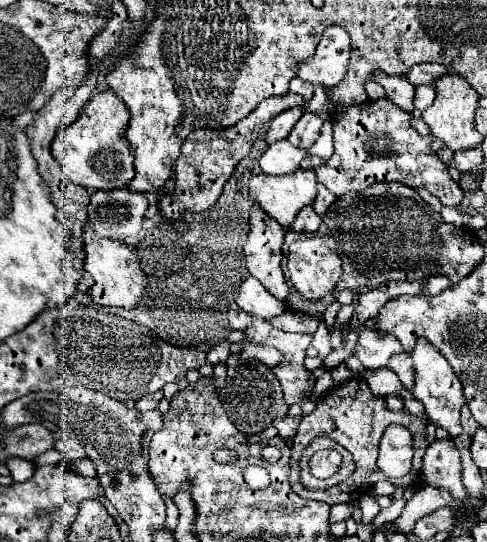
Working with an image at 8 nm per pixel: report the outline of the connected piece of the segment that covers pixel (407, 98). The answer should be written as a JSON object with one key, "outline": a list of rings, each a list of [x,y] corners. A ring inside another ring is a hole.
{"outline":[[[377,72],[375,74],[375,82],[381,84],[387,92],[387,98],[391,102],[395,102],[397,106],[401,106],[401,110],[405,112],[413,112],[413,98],[415,98],[415,88],[413,84],[409,84],[405,78],[399,78],[399,76],[387,76],[387,74],[381,74]]]}

